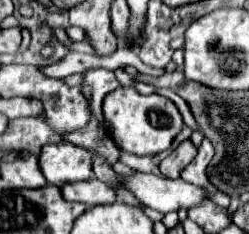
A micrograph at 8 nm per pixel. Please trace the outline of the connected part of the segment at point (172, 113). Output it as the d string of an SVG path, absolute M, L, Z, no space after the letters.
M118 87L116 91L108 93L102 109L116 145L132 155L156 155L166 151L184 125L178 107L170 99L156 93L140 95L134 87Z

